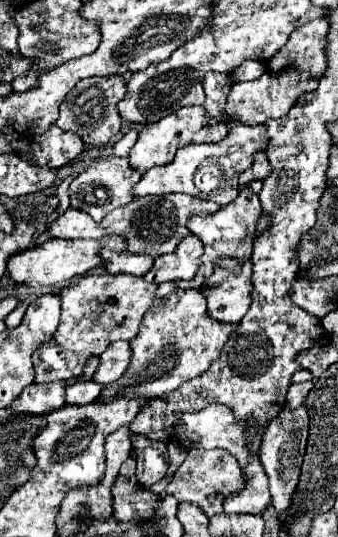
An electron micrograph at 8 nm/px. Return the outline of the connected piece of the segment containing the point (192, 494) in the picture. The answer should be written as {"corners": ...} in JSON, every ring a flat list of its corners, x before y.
{"corners":[[191,449,181,467,175,471,171,483,167,485,167,493,173,493,181,501,189,501,197,507,203,507,203,513,213,517,221,513,223,497,237,491,237,487,243,487,243,481,245,477,237,467,237,459,233,459,233,455,229,455,225,449]]}

